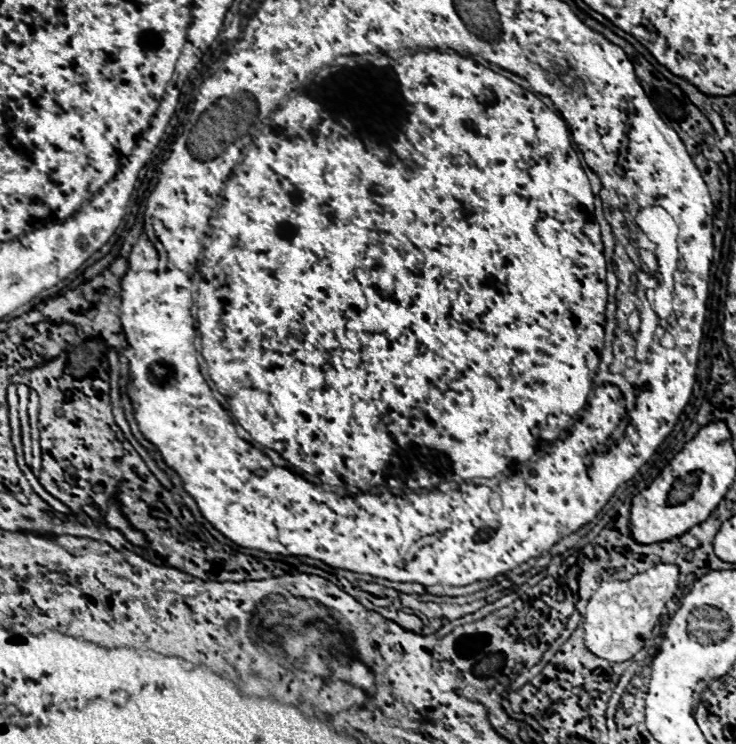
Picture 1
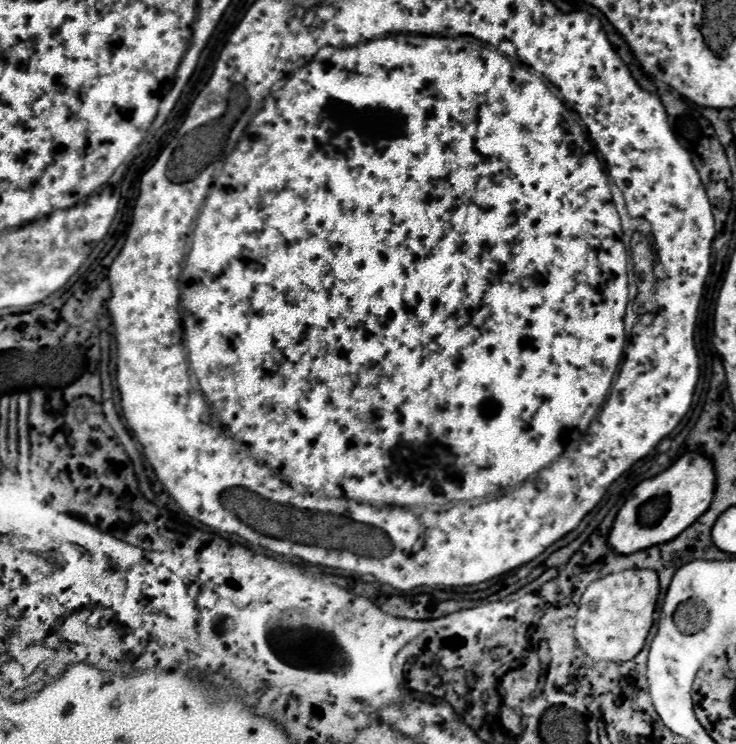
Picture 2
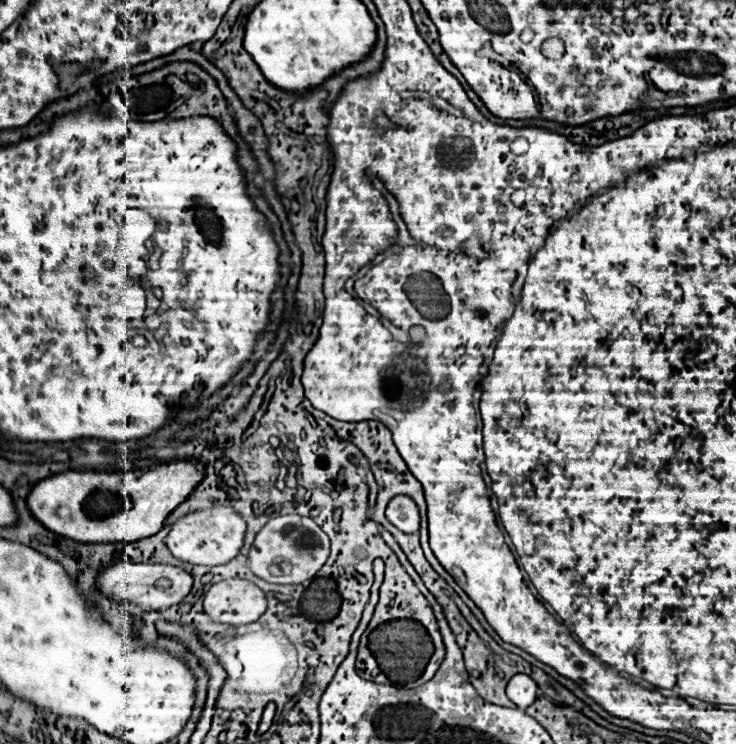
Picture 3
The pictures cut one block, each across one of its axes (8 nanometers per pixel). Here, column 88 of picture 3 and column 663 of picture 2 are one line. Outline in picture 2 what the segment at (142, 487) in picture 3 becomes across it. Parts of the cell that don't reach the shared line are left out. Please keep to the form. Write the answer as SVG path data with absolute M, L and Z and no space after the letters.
M688 452L678 458L668 470L658 476L640 482L632 498L620 508L608 542L618 554L634 554L642 548L664 544L674 540L680 532L692 526L712 504L714 498L714 464L710 458L698 452Z

